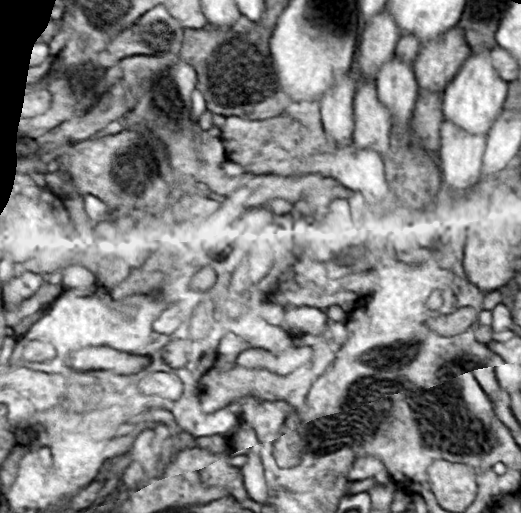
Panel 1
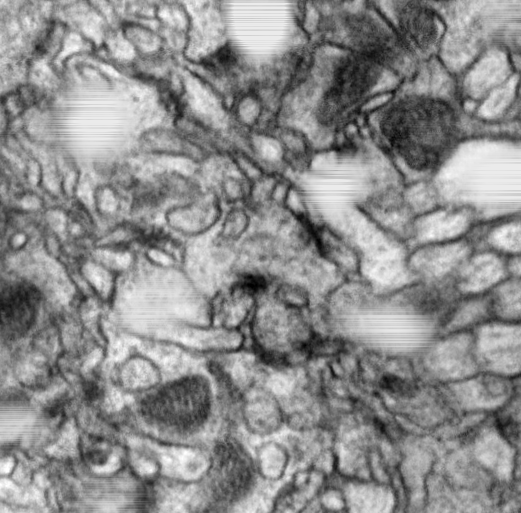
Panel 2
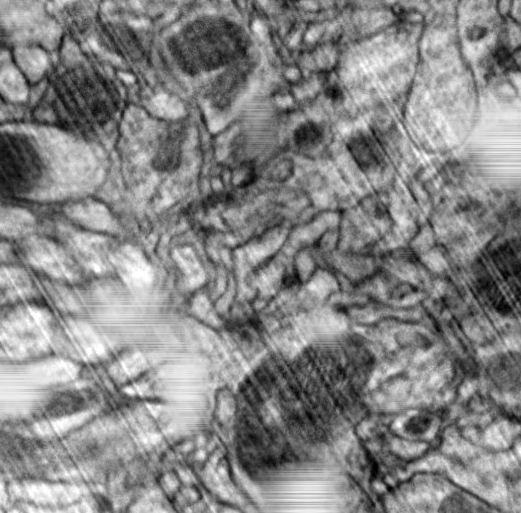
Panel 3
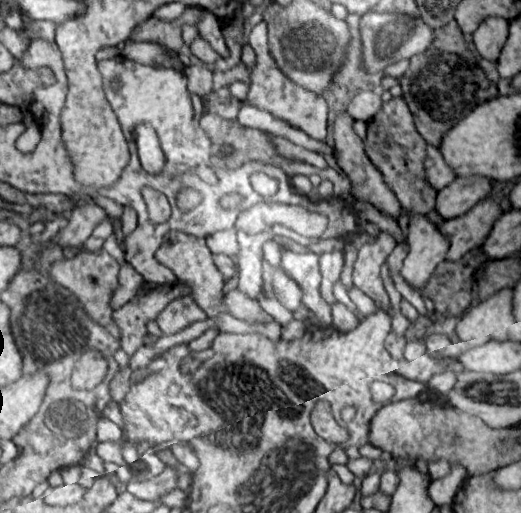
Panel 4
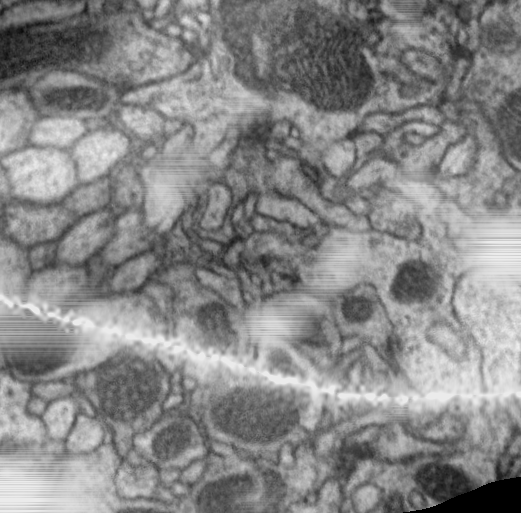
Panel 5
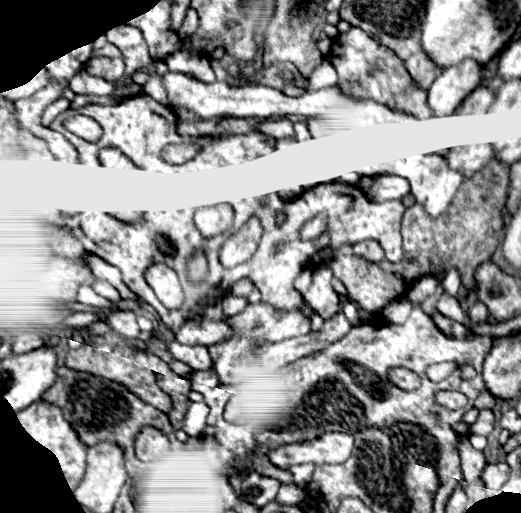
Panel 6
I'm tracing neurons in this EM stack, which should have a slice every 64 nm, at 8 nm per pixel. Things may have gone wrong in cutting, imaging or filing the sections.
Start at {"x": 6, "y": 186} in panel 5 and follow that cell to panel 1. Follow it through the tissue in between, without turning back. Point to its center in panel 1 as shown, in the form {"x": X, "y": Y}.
{"x": 506, "y": 67}

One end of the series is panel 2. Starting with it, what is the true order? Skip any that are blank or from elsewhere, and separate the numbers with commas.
2, 6, 1, 4, 3, 5

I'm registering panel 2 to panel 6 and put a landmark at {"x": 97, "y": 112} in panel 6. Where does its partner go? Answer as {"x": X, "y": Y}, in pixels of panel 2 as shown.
{"x": 113, "y": 72}

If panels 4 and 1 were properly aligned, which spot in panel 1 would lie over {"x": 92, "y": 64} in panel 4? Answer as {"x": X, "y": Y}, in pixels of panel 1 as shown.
{"x": 11, "y": 366}

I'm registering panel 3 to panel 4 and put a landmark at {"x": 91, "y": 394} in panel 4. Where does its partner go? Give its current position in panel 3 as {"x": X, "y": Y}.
{"x": 480, "y": 351}

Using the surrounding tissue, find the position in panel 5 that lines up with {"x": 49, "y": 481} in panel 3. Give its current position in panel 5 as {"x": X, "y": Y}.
{"x": 31, "y": 25}

